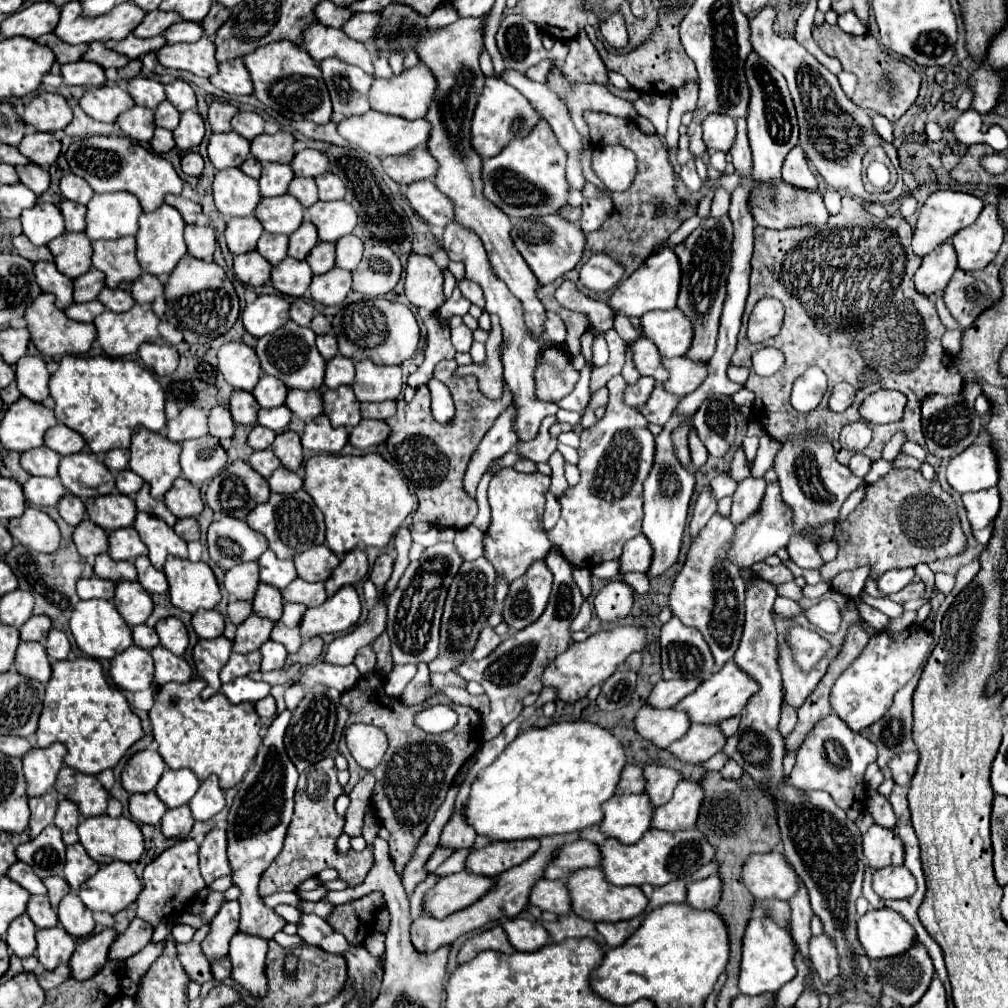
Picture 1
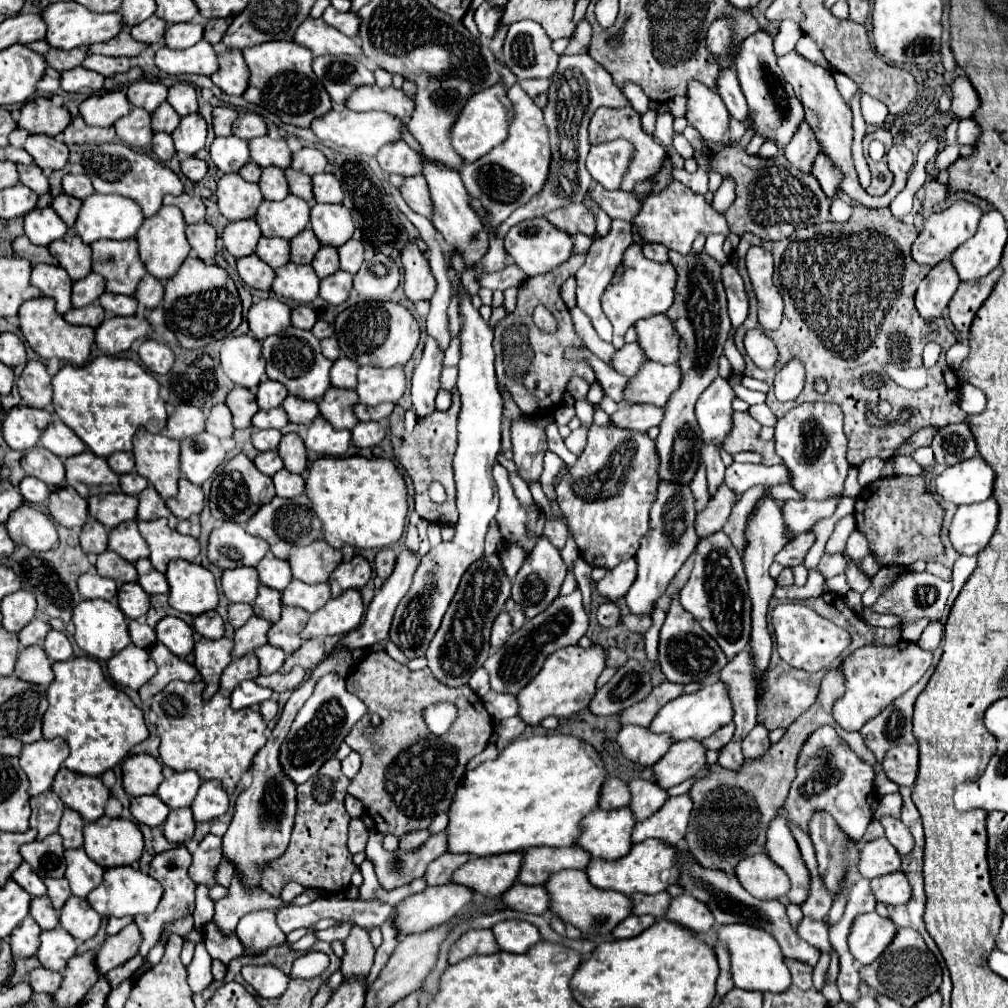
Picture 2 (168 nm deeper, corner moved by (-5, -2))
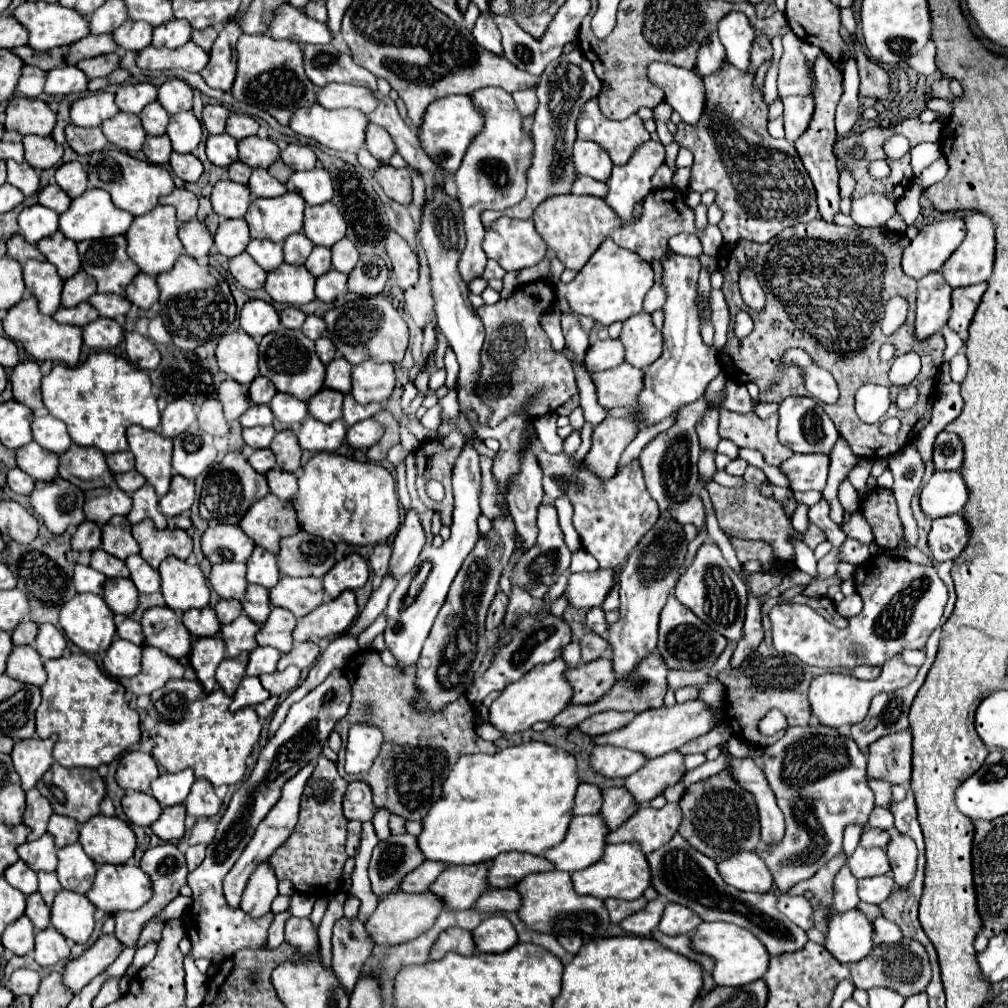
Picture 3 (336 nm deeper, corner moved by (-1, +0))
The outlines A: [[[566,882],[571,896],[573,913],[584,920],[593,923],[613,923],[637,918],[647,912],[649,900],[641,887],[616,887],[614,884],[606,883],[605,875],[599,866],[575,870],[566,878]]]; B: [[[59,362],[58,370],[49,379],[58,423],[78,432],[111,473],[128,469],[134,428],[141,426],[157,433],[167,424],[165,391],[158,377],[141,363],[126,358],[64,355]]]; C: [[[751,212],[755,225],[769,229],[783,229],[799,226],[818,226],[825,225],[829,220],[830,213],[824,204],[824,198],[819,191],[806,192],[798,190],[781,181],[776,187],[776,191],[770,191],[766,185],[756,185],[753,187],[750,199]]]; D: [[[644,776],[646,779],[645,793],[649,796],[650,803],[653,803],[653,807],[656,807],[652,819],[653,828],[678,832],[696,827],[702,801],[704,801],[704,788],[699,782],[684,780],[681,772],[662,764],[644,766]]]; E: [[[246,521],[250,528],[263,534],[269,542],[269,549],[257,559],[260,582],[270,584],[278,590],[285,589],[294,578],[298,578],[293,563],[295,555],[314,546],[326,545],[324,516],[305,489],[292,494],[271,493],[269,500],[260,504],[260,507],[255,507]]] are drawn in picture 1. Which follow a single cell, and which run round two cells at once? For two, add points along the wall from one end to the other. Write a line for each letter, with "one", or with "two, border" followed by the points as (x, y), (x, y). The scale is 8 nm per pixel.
A: one
B: two, border (129, 449), (113, 448), (101, 456)
C: one
D: two, border (682, 779), (676, 784), (670, 798), (656, 807)
E: two, border (269, 549), (279, 558), (292, 559)

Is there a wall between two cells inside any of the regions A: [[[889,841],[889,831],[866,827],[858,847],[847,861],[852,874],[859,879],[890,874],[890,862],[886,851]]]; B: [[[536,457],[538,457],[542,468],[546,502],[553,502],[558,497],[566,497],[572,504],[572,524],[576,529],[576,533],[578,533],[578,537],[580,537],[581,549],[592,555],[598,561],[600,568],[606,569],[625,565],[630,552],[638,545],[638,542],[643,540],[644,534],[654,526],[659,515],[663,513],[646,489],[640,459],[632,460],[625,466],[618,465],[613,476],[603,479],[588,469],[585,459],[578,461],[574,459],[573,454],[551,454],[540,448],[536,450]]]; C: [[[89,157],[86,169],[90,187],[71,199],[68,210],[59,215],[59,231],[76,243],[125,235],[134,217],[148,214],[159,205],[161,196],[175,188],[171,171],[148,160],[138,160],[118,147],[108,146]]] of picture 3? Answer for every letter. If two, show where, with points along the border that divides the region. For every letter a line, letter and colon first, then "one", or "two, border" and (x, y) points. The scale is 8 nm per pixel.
A: two, border (858, 845), (865, 847), (878, 846), (885, 850)
B: one
C: two, border (90, 186), (103, 189), (117, 207), (125, 209), (135, 216)

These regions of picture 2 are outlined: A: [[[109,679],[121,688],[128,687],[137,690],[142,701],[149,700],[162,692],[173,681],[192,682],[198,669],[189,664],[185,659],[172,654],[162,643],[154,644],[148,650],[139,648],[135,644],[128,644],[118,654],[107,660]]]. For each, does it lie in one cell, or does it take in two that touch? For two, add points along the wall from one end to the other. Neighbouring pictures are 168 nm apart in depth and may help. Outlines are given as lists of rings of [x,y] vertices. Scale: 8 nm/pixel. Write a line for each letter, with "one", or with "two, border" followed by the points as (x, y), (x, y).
A: two, border (148, 650), (156, 670), (151, 678), (137, 691)

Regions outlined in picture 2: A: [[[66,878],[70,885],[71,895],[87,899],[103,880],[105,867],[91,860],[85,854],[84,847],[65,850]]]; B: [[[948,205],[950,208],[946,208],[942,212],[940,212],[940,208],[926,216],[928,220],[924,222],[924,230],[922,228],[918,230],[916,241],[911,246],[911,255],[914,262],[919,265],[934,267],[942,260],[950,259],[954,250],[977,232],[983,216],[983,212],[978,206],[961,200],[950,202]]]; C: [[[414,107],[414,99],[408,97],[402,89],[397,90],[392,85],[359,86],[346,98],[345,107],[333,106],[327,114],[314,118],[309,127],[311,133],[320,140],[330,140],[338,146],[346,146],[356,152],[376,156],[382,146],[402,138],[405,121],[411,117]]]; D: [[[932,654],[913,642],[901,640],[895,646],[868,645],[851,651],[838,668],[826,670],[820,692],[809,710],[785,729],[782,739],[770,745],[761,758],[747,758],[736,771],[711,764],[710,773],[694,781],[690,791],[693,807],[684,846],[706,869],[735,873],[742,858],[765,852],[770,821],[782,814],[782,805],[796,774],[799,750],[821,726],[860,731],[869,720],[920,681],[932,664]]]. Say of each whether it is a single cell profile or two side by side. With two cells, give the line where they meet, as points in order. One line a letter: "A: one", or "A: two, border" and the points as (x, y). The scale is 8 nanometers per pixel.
A: one
B: one
C: two, border (345, 107), (354, 111), (366, 111), (369, 109), (385, 111), (404, 121)
D: two, border (837, 668), (844, 684), (844, 690), (831, 707), (832, 717), (837, 725)

